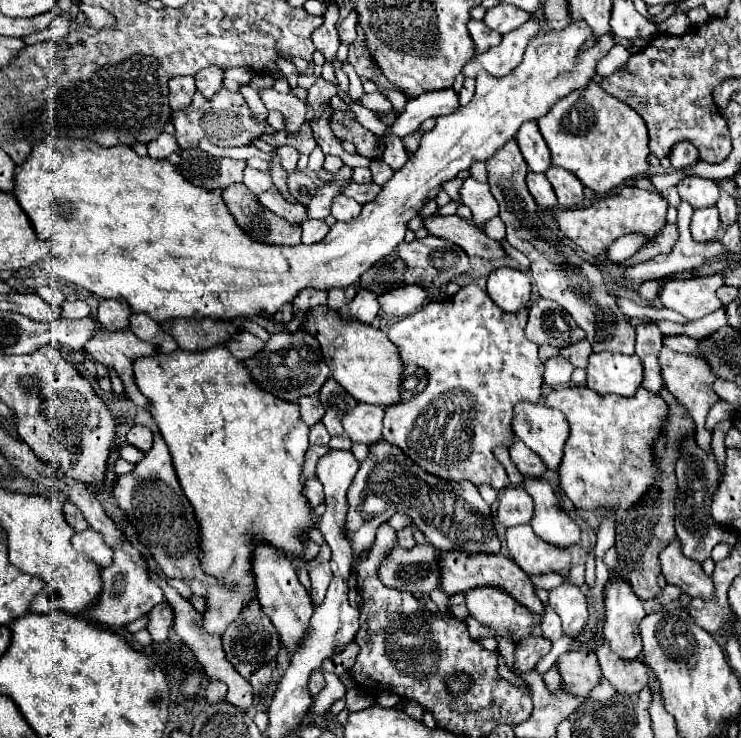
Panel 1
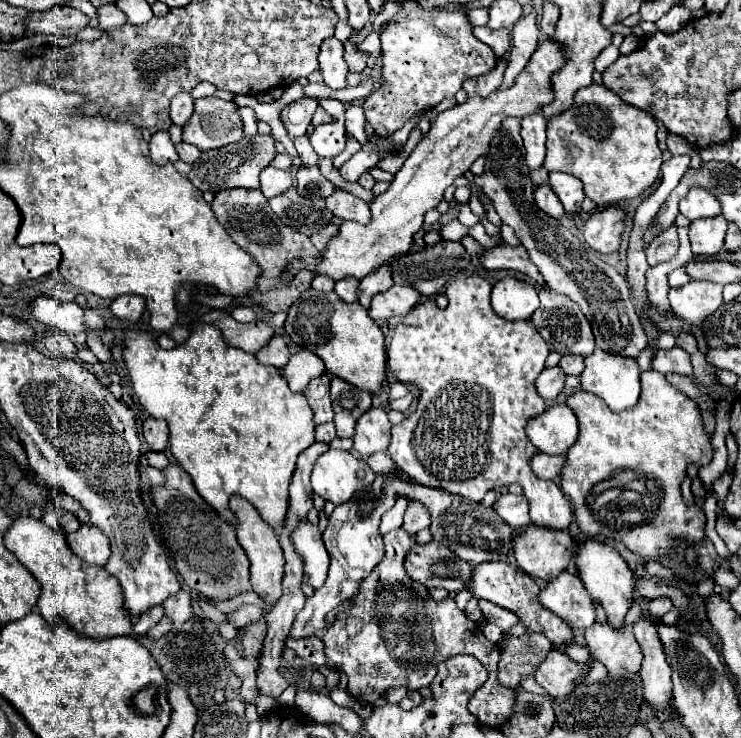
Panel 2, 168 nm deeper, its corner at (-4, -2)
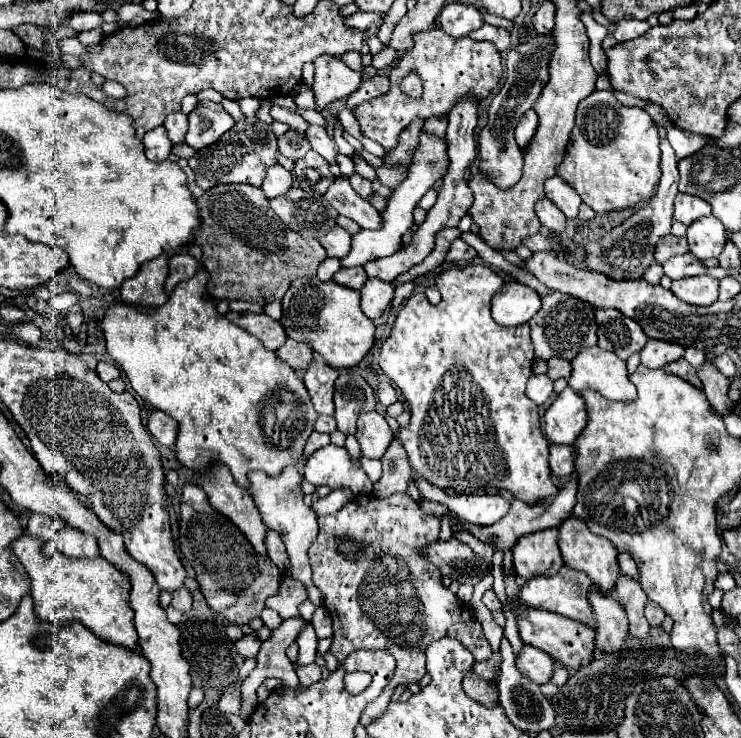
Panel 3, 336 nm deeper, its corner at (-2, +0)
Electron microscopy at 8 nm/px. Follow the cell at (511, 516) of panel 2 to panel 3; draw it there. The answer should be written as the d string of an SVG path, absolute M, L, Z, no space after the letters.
M417 480L419 490L433 502L441 502L447 506L455 516L473 524L473 526L491 526L501 520L507 510L509 502L503 500L499 494L477 494L477 492L461 492L455 496L447 496L441 488L429 484L427 480Z

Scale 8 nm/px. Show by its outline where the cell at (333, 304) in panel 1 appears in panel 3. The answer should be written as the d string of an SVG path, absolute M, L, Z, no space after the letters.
M355 266L355 268L341 268L341 270L333 276L333 280L335 280L337 284L347 286L347 288L361 290L361 286L363 286L363 284L365 284L365 280L367 280L367 274L365 274L363 266Z

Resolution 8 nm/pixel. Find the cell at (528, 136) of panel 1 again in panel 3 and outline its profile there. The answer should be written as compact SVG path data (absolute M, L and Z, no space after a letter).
M527 110L515 128L515 142L523 148L525 144L529 144L535 130L537 130L537 114L535 110Z

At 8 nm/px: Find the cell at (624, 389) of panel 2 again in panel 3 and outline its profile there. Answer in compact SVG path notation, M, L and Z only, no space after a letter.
M597 346L581 350L571 360L571 376L567 378L567 384L581 392L581 390L597 390L609 400L635 400L637 390L629 382L629 374L625 368L625 362L617 358L613 352L599 350Z

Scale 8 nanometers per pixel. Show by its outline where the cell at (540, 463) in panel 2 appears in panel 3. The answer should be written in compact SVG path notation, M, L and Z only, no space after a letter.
M553 444L549 454L549 466L557 478L569 478L569 474L573 474L575 470L575 446Z

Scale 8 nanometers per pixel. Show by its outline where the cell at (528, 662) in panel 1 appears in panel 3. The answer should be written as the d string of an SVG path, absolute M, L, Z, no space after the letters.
M493 654L489 660L475 662L473 672L475 672L479 678L483 678L483 680L495 680L495 672L499 670L499 664L501 664L501 656L499 656L499 654Z

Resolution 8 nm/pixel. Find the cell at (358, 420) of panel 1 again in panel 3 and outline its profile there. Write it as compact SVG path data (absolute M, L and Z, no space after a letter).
M367 412L361 414L357 420L357 434L355 434L361 454L367 458L381 458L387 446L393 440L393 432L385 420L385 416L377 412Z

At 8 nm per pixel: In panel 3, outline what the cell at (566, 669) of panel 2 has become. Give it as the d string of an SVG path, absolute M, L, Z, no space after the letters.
M525 644L519 652L519 656L515 658L515 666L529 680L533 680L537 684L545 684L545 682L549 682L549 678L553 674L555 662L543 650L537 650L535 646Z

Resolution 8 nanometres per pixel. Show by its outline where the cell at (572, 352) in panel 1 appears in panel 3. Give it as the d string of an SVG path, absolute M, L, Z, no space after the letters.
M549 358L547 360L547 376L551 380L557 380L557 378L567 378L571 374L571 362L569 360L563 360L563 358Z

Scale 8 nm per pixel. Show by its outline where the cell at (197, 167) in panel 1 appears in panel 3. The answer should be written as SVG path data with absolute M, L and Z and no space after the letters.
M257 116L235 122L235 126L225 132L215 144L199 150L193 158L189 158L189 166L197 176L197 186L209 190L217 184L231 184L231 182L245 182L253 186L261 186L267 168L277 164L277 136L269 124L261 122Z

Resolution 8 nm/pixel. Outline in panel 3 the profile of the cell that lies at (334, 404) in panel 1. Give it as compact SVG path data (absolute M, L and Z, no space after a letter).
M345 372L335 382L335 420L337 430L355 434L355 422L361 414L375 410L375 392L363 376Z

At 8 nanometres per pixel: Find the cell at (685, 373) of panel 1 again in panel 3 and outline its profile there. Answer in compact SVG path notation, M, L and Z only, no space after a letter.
M649 340L647 346L641 350L641 364L647 368L663 368L669 362L683 358L683 346L665 340Z

